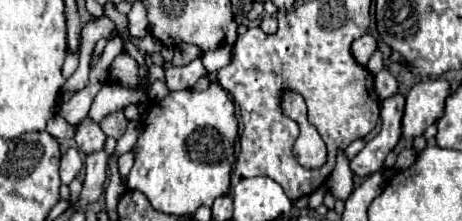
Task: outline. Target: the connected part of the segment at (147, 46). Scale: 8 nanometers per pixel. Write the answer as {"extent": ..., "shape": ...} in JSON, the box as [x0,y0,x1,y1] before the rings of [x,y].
{"extent":[132,36,162,54],"shape":[[[144,36],[142,40],[136,40],[136,38],[132,38],[132,42],[138,46],[138,50],[144,54],[144,52],[160,52],[160,48],[162,48],[162,42],[160,40],[156,40],[154,36]]]}

